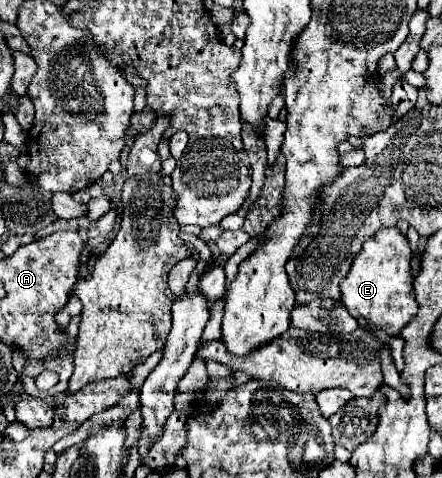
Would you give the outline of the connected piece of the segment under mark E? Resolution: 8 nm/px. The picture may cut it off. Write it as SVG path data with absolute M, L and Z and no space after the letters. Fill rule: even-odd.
M396 227L380 229L362 245L362 251L356 255L348 277L342 281L342 303L354 319L360 317L360 321L366 323L360 327L366 331L384 331L396 337L400 335L404 323L408 325L412 315L416 315L418 303L414 299L410 259L412 251L408 239Z

